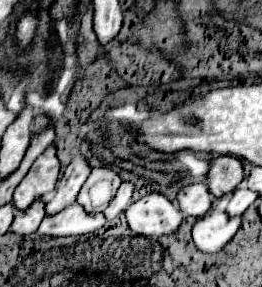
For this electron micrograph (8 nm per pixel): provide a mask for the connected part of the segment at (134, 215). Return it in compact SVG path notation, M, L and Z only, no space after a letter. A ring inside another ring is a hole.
M150 193L134 201L126 209L126 219L132 231L148 237L170 235L182 223L182 213L162 193Z

